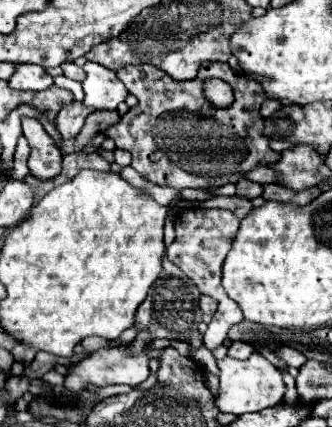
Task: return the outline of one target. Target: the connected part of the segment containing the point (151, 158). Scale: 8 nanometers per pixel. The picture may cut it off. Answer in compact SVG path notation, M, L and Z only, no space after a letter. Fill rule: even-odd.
M228 63L206 65L192 81L176 81L156 65L124 65L120 71L116 71L116 75L126 85L126 89L138 99L138 105L130 107L130 111L116 123L116 127L108 127L106 135L116 141L118 149L130 149L132 167L148 181L156 185L176 187L180 191L216 191L226 183L238 183L246 173L260 165L274 165L280 161L280 153L270 149L270 139L266 139L266 135L262 133L264 117L260 115L260 105L266 99L266 93L256 93L256 81L238 75L228 67ZM212 77L226 81L234 89L234 103L230 107L218 109L206 99L204 83Z

